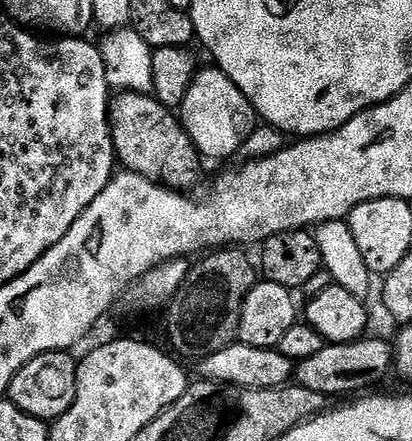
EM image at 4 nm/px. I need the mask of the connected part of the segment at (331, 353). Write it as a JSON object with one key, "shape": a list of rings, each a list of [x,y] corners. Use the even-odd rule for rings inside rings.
{"shape":[[[365,336],[363,338],[357,338],[355,342],[334,342],[331,344],[325,344],[322,348],[322,352],[316,353],[314,356],[306,356],[306,360],[302,360],[301,362],[295,363],[294,366],[294,382],[295,385],[301,386],[302,388],[310,388],[310,392],[322,392],[325,396],[333,396],[332,394],[352,394],[355,395],[357,392],[364,392],[367,391],[369,388],[367,386],[372,386],[375,382],[380,382],[383,380],[387,374],[390,374],[390,367],[393,365],[394,362],[394,350],[391,345],[388,346],[386,343],[383,342],[380,338],[371,338],[371,336]]]}

